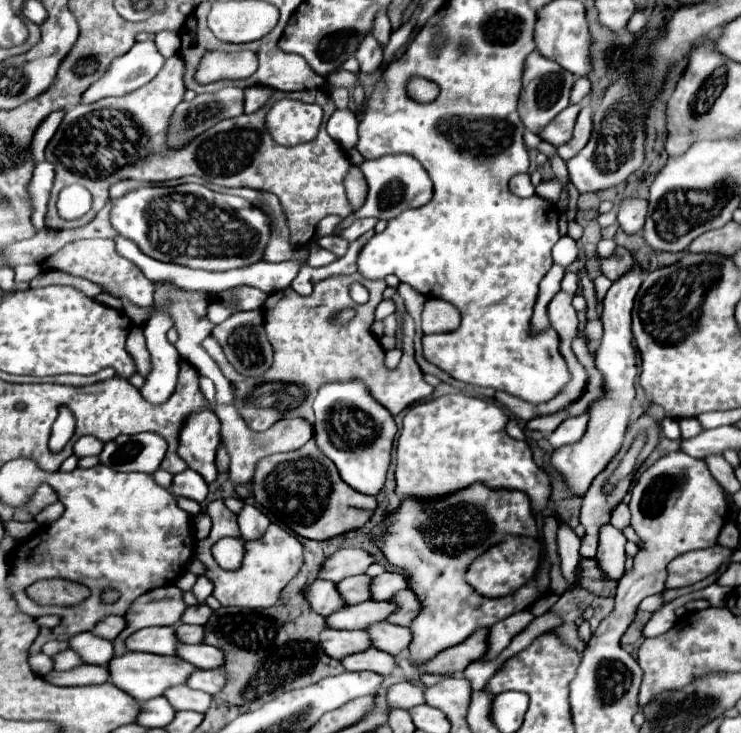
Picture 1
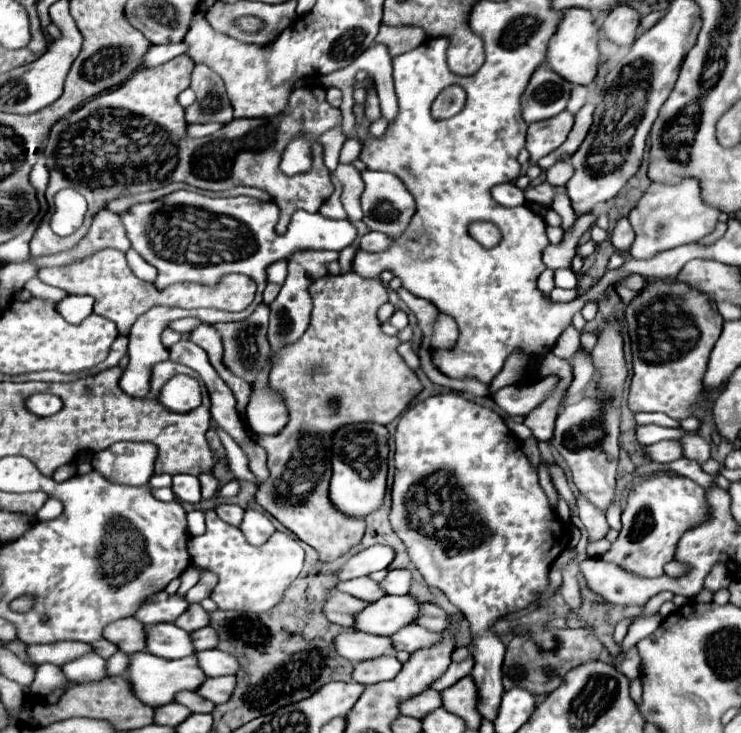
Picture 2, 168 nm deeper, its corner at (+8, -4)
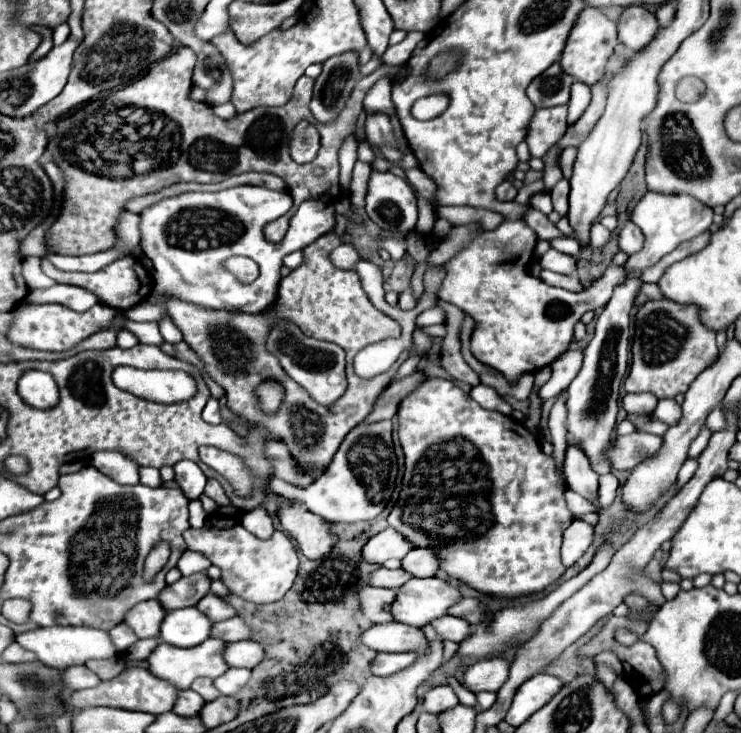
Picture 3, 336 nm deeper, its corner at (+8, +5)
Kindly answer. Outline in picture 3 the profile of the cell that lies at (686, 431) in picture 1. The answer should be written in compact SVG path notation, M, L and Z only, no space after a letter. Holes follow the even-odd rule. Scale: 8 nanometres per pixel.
M627 394L623 398L623 408L627 414L653 414L657 408L657 398L653 394Z

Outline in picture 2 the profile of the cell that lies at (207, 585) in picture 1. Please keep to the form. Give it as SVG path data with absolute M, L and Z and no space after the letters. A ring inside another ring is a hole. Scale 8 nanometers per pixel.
M189 565L185 571L183 571L183 575L181 575L181 587L179 587L179 595L185 595L193 585L197 585L199 583L199 577L201 577L201 569L199 567L195 567L195 565Z

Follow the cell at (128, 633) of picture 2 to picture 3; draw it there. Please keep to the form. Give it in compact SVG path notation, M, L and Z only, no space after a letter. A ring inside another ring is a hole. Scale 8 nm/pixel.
M155 600L139 602L125 614L125 624L137 634L137 638L159 636L159 622L163 620L163 608Z

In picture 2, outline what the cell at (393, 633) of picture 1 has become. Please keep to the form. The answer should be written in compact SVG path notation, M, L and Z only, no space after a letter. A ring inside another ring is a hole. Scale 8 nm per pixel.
M409 625L409 627L403 627L401 631L397 631L395 635L391 635L393 639L393 647L395 651L417 651L417 649L423 649L423 647L431 647L431 645L437 645L441 641L441 633L433 633L433 631L427 631L425 627L421 625Z

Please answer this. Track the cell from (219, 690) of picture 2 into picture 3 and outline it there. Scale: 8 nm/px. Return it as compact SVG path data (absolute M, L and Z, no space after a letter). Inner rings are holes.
M229 668L223 676L215 678L213 686L223 696L233 696L235 692L239 692L245 686L245 682L247 682L249 676L251 676L251 670L247 670L247 668Z

